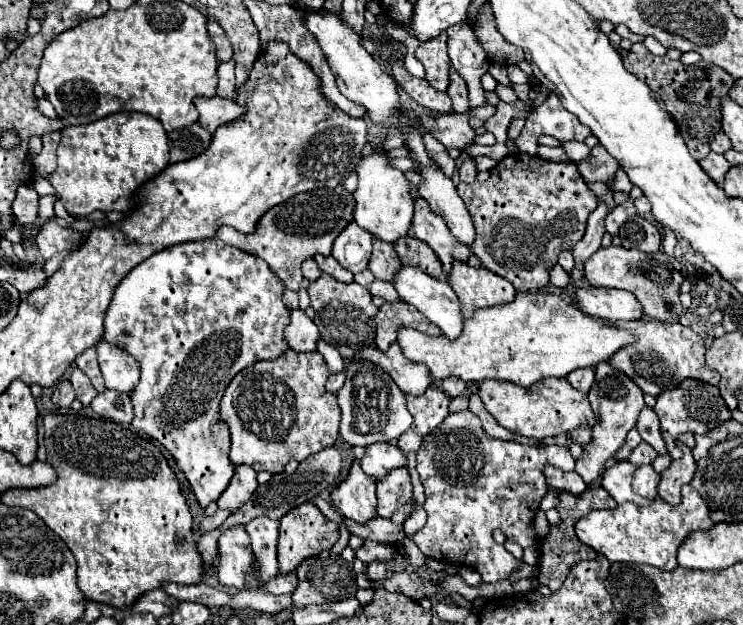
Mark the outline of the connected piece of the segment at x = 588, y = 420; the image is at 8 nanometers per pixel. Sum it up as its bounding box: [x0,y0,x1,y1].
[479,379,595,439]

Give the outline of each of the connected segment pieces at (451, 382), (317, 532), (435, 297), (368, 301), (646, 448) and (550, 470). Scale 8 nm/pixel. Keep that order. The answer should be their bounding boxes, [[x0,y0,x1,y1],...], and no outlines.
[[441,377,465,397],[277,503,339,573],[393,267,463,339],[307,273,379,365],[629,441,657,465],[545,465,587,495]]

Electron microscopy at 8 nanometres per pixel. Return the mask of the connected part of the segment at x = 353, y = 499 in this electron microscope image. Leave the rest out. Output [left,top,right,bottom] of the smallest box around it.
[331,461,375,523]

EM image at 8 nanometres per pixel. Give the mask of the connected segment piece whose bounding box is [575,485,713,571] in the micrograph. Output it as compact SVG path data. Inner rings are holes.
M685 485L681 505L669 505L663 499L655 499L655 503L647 507L623 503L615 509L591 511L587 517L577 521L575 533L585 545L605 555L611 563L647 563L673 571L677 567L677 549L685 537L691 531L709 529L711 525L713 521L709 517L709 507L691 485Z

